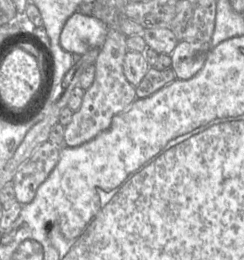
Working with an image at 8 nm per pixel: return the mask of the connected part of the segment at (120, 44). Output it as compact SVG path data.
M108 28L94 63L94 81L85 91L80 108L73 113L72 120L65 126L64 146L78 147L91 141L101 132L108 130L113 117L125 111L137 99L136 87L128 82L124 74L124 58L128 51L126 39L127 36L118 29Z

